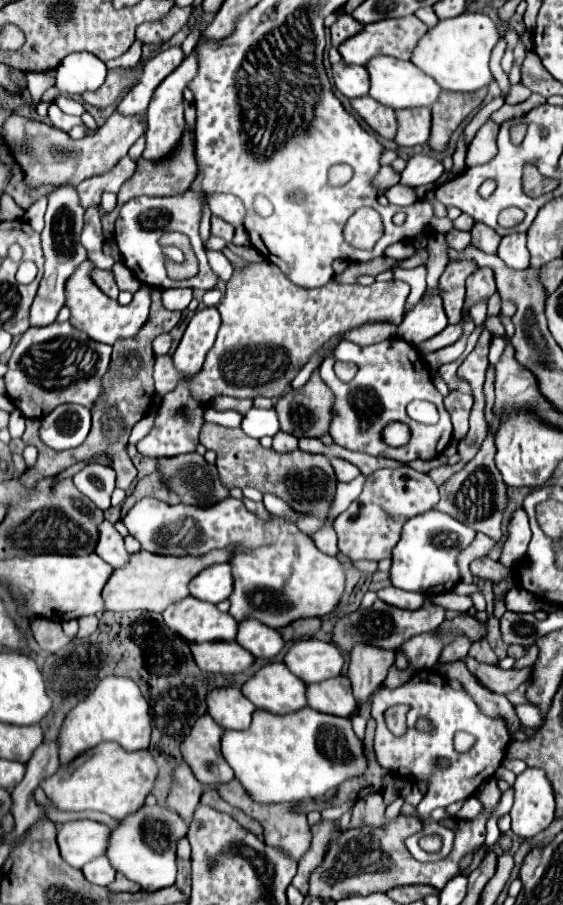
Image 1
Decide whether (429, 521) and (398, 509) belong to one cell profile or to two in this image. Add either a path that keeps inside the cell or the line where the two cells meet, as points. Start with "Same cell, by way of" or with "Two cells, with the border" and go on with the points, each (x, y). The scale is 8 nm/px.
Two cells, with the border (391, 557), (392, 550), (400, 541), (404, 524), (414, 516), (419, 516), (424, 514), (424, 512), (435, 509)

